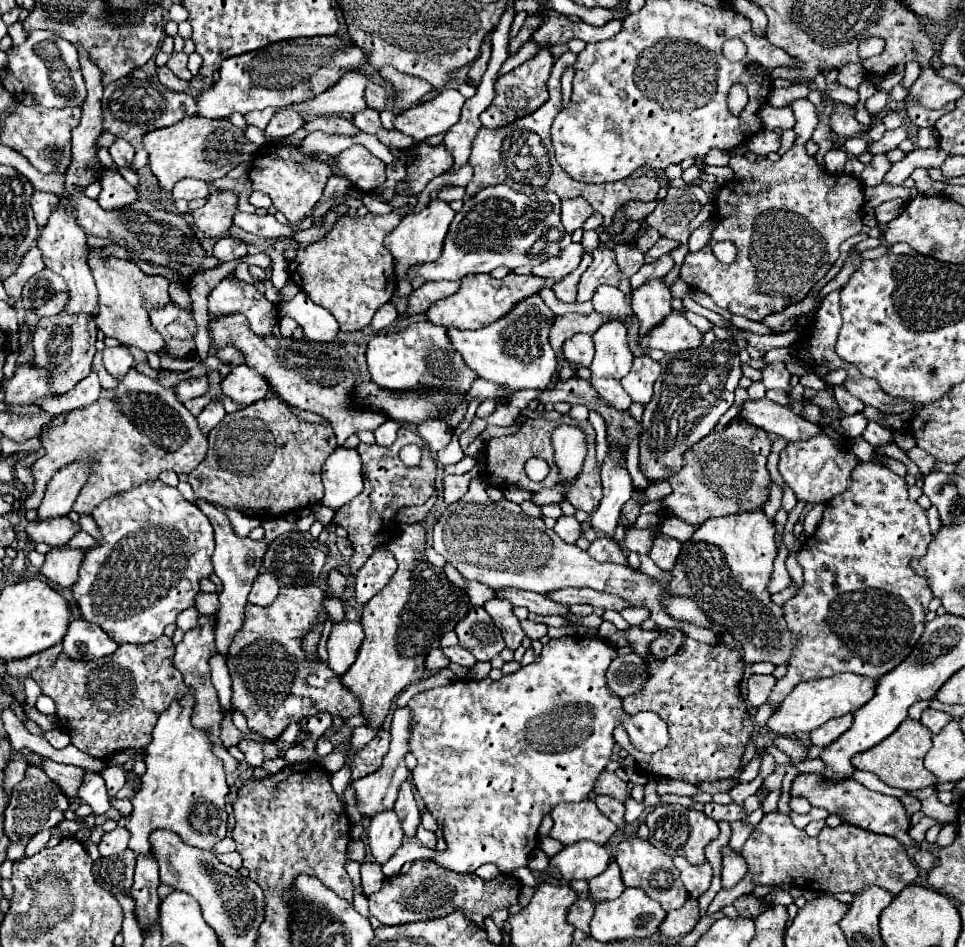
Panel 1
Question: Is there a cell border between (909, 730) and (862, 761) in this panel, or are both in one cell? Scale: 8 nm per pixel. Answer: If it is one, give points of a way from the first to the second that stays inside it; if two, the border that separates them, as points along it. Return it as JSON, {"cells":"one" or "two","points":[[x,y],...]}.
{"cells":"one","points":[[885,750]]}

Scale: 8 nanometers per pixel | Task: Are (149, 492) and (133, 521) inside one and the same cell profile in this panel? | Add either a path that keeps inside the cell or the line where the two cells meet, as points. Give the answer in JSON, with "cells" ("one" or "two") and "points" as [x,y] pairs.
{"cells":"one","points":[[134,501],[139,523]]}

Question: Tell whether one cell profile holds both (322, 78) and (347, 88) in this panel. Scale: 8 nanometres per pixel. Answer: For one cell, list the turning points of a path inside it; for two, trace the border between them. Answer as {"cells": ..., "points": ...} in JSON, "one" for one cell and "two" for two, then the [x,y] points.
{"cells":"two","points":[[306,101],[334,87],[336,83],[339,83],[339,78],[342,78],[343,74],[360,70]]}

